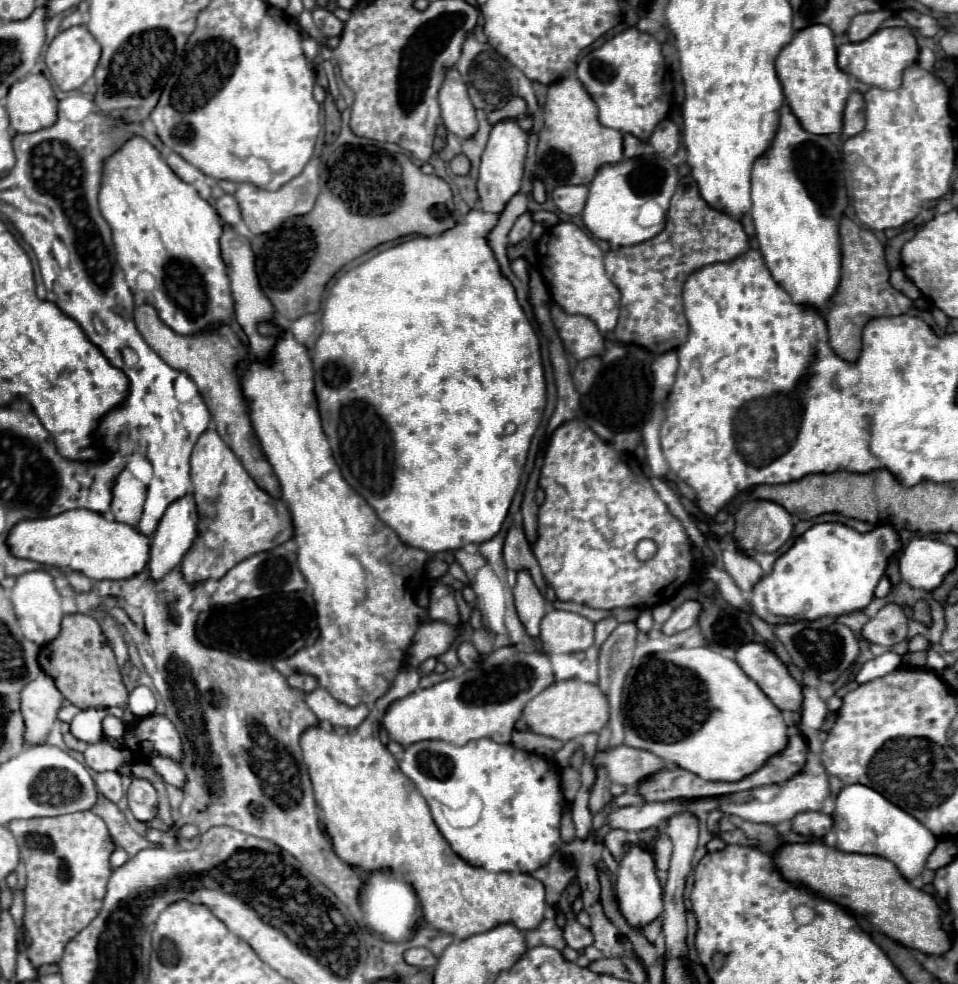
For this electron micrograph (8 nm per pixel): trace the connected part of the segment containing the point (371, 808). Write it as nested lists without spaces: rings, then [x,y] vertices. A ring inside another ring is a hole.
[[[414,667],[402,669],[390,691],[376,701],[374,709],[366,717],[366,721],[356,727],[354,731],[348,731],[346,735],[338,735],[336,731],[326,731],[322,727],[310,727],[300,737],[300,747],[304,753],[304,763],[308,765],[308,773],[314,785],[314,797],[318,807],[322,809],[322,821],[326,825],[326,833],[330,835],[334,843],[336,855],[354,865],[362,867],[364,871],[376,871],[376,869],[390,869],[394,873],[400,873],[414,889],[422,903],[424,919],[438,931],[454,935],[456,939],[468,939],[476,933],[484,933],[496,925],[512,923],[520,931],[536,929],[546,911],[546,891],[544,885],[526,873],[492,873],[484,867],[474,867],[466,863],[462,857],[458,857],[448,841],[438,831],[428,803],[422,799],[422,795],[412,789],[410,779],[402,775],[398,769],[396,759],[390,755],[390,751],[382,745],[380,733],[378,733],[378,721],[384,715],[386,707],[394,699],[402,699],[418,689],[420,673]]]

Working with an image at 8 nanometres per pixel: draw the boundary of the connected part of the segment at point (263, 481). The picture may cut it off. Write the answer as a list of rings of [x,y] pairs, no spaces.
[[[144,303],[138,305],[134,309],[134,319],[136,319],[136,327],[142,333],[144,341],[174,369],[184,371],[198,387],[200,395],[204,397],[206,407],[210,409],[210,415],[218,427],[220,437],[224,439],[224,443],[234,451],[234,455],[242,461],[244,469],[250,473],[250,477],[270,495],[278,493],[278,479],[268,463],[268,459],[262,455],[262,461],[258,459],[258,441],[254,437],[248,413],[246,413],[246,399],[242,397],[242,389],[240,389],[240,381],[238,381],[238,373],[236,373],[236,363],[246,359],[246,347],[242,345],[242,341],[238,339],[238,335],[234,333],[234,329],[224,323],[222,327],[212,327],[208,331],[200,331],[194,335],[178,335],[176,331],[172,331],[170,327],[166,327],[160,317],[158,311]]]

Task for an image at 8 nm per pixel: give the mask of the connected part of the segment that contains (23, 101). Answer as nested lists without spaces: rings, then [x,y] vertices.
[[[26,75],[6,95],[10,125],[16,133],[34,133],[56,121],[58,99],[44,75]]]

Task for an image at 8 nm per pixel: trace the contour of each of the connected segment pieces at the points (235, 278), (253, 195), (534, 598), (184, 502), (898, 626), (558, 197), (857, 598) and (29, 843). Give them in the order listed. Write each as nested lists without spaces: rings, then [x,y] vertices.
[[[224,225],[224,235],[220,239],[220,247],[222,247],[222,257],[224,263],[228,265],[228,273],[230,273],[230,287],[232,287],[232,299],[234,299],[234,317],[236,323],[244,329],[244,333],[248,335],[250,341],[250,349],[256,357],[264,359],[274,345],[274,337],[262,337],[256,329],[256,325],[260,321],[276,321],[274,319],[274,311],[272,311],[272,303],[268,301],[268,297],[260,291],[258,285],[258,277],[254,271],[254,253],[250,249],[250,241],[242,235],[236,235],[228,225]]]
[[[320,157],[318,159],[312,159],[310,165],[304,169],[302,175],[294,177],[290,183],[286,183],[284,187],[280,187],[278,191],[266,191],[266,189],[258,189],[256,185],[252,183],[242,183],[238,185],[238,191],[234,193],[240,209],[242,209],[242,219],[246,221],[248,229],[254,233],[254,235],[260,235],[260,233],[270,233],[274,231],[276,227],[280,227],[286,219],[290,217],[296,217],[296,215],[304,215],[304,213],[310,213],[314,203],[316,203],[316,197],[320,193],[320,185],[318,185],[318,171],[320,171]]]
[[[526,571],[518,573],[518,581],[514,587],[514,603],[526,633],[530,637],[538,637],[540,621],[542,621],[542,615],[546,615],[548,611],[548,603],[544,595],[538,591],[538,587],[534,585],[530,573]]]
[[[186,495],[178,501],[174,501],[154,537],[152,537],[152,551],[150,551],[150,577],[154,581],[162,579],[166,573],[176,569],[184,557],[184,553],[190,549],[194,537],[196,537],[196,503],[192,495]]]
[[[888,603],[864,625],[862,633],[872,643],[892,647],[892,645],[906,639],[908,617],[904,615],[900,605]]]
[[[564,185],[552,191],[554,205],[558,207],[558,211],[566,215],[578,215],[584,209],[586,197],[588,197],[588,187],[584,185]]]
[[[820,523],[812,525],[800,539],[774,563],[770,575],[764,575],[752,589],[750,605],[752,611],[771,625],[790,623],[797,620],[814,621],[820,617],[840,617],[846,613],[862,611],[872,601],[872,587],[878,585],[886,571],[890,555],[900,549],[896,529],[886,523],[870,533],[858,533],[842,523]]]
[[[78,811],[58,817],[16,819],[6,827],[14,833],[20,857],[26,865],[26,915],[28,959],[34,967],[58,963],[66,943],[76,937],[102,907],[106,883],[112,875],[110,851],[114,843],[106,823],[92,811]]]

